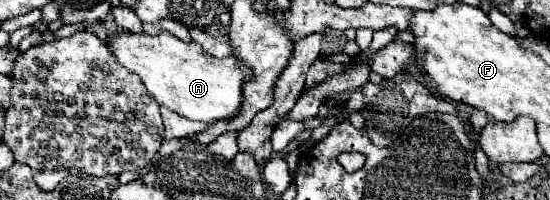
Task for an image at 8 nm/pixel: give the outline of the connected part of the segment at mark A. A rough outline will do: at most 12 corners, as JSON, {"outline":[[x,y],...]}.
{"outline":[[168,32],[108,48],[158,104],[210,124],[242,106],[250,70]]}

